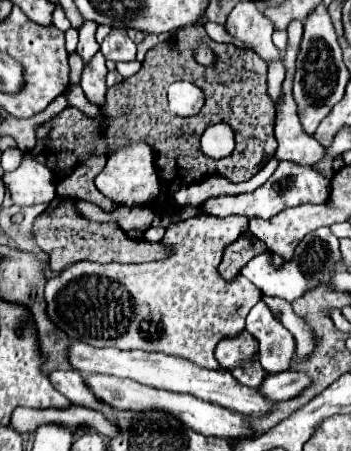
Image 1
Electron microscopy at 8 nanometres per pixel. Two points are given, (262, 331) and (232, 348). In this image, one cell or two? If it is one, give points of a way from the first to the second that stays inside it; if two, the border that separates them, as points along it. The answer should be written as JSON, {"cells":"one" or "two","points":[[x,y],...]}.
{"cells":"two","points":[[246,330],[251,335],[253,335],[253,337],[258,341],[257,355]]}

